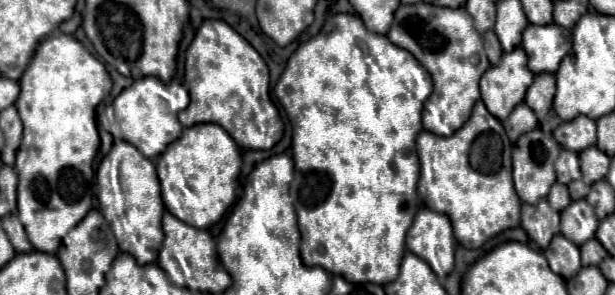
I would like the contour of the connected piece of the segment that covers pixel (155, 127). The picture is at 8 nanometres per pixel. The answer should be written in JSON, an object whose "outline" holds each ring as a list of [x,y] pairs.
{"outline":[[[141,77],[131,87],[123,89],[99,116],[100,125],[114,138],[129,141],[145,157],[157,157],[182,133],[178,114],[190,102],[187,89],[178,81],[163,83],[157,77]]]}

